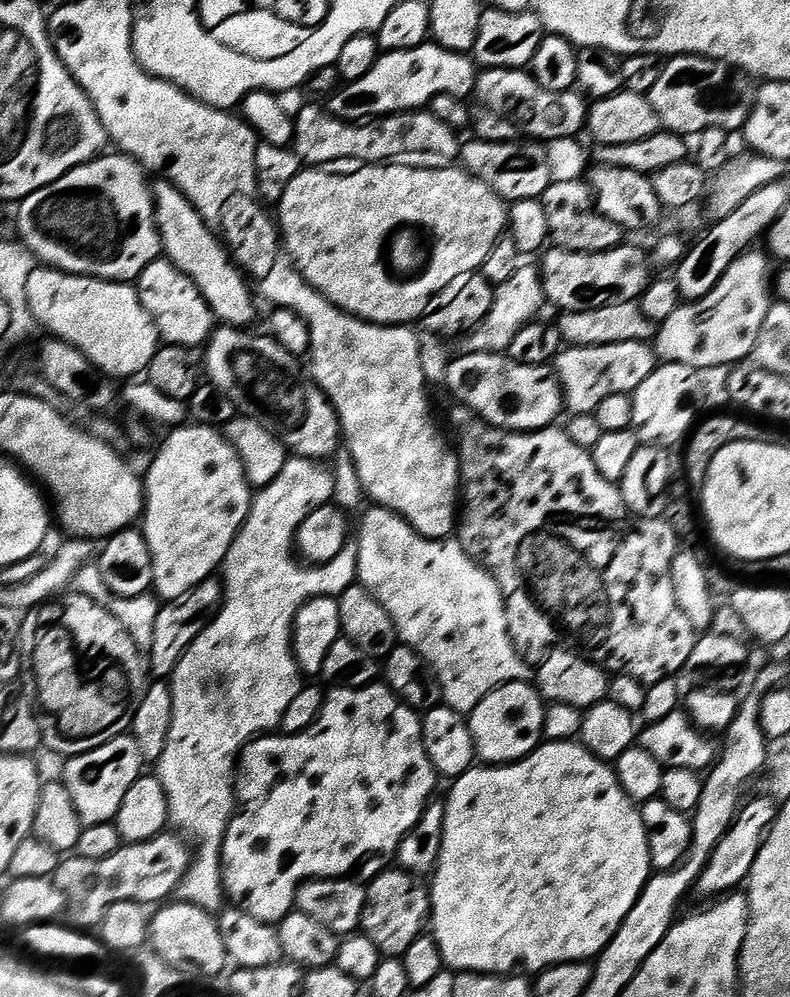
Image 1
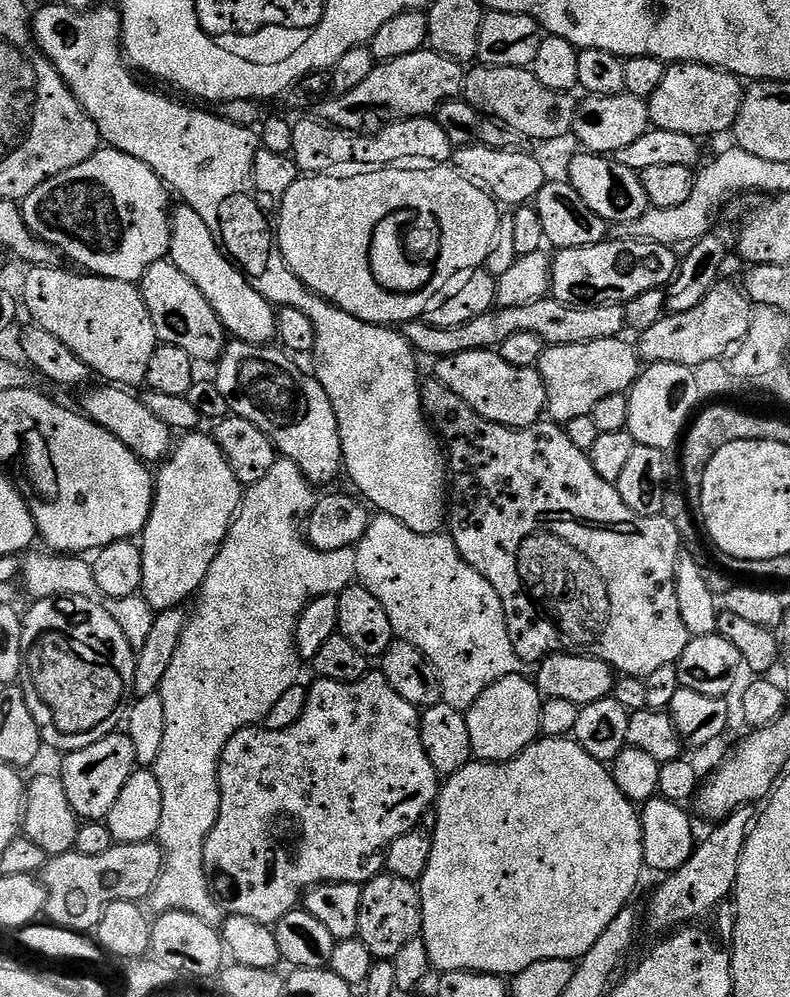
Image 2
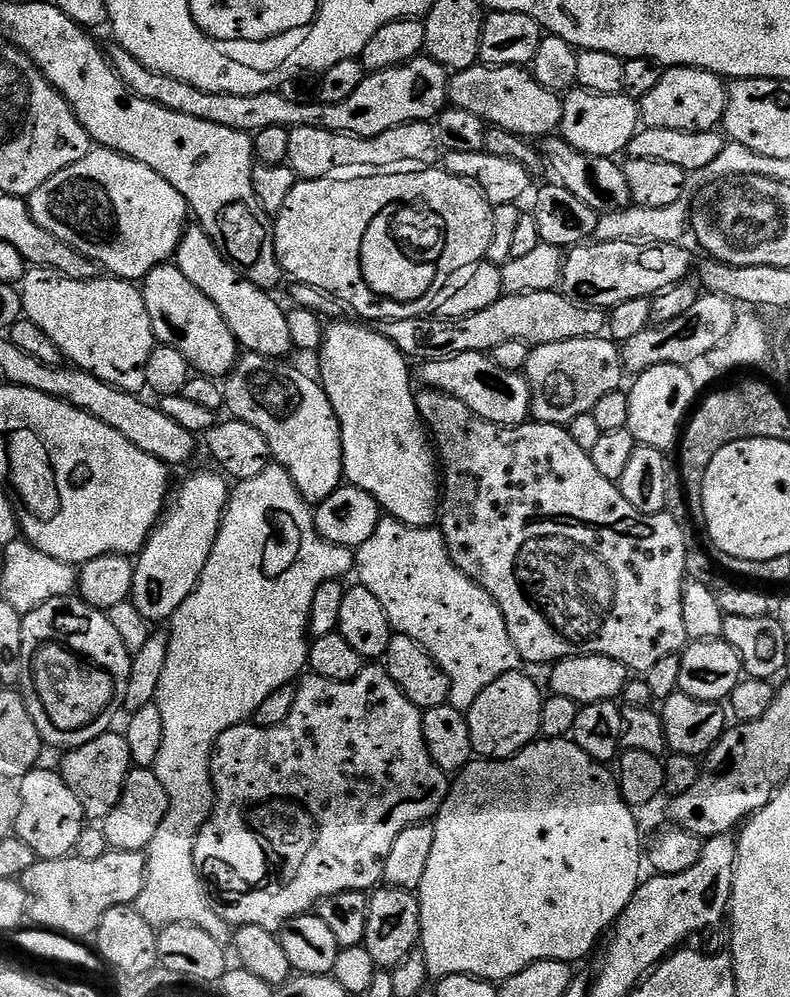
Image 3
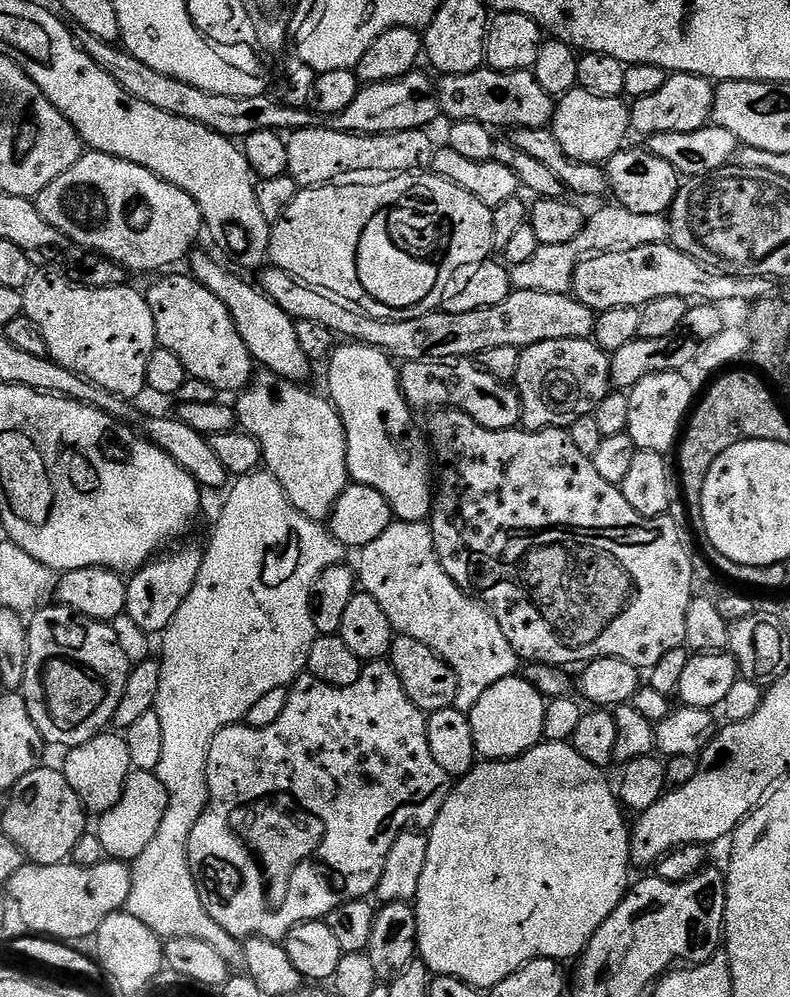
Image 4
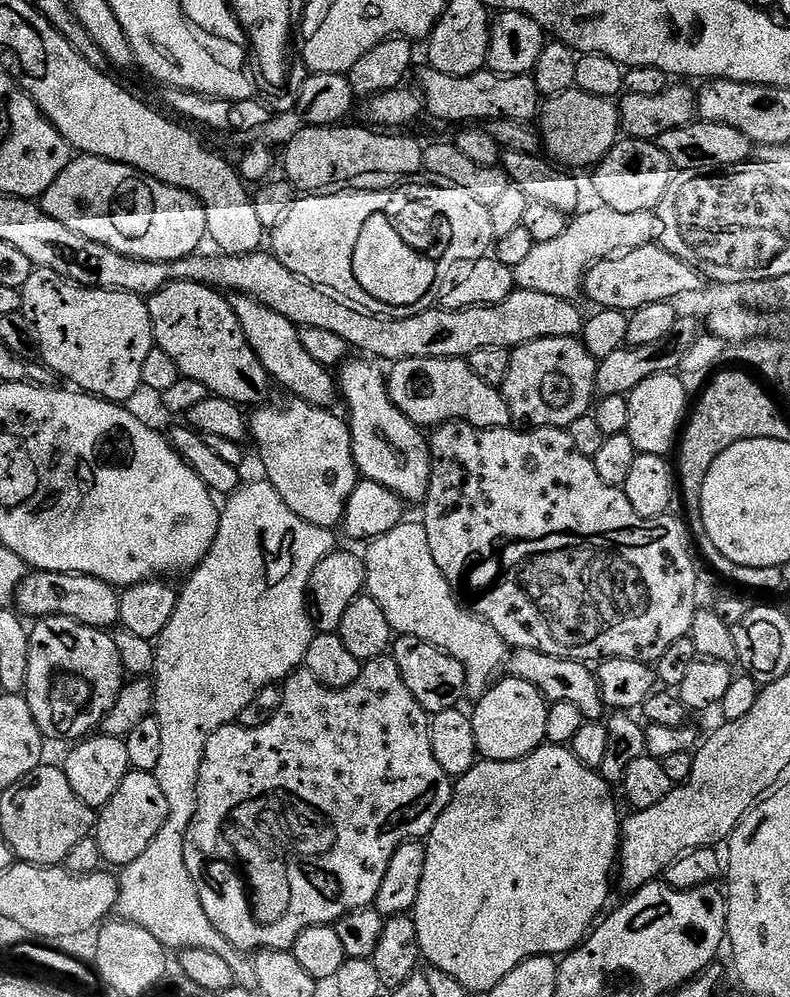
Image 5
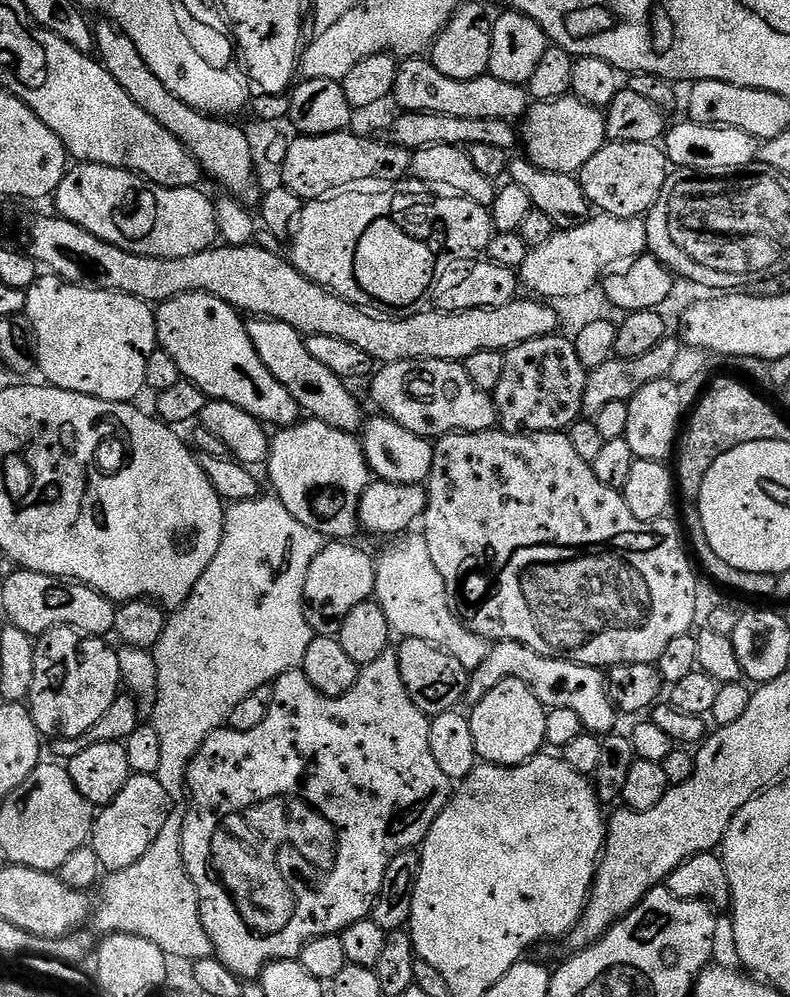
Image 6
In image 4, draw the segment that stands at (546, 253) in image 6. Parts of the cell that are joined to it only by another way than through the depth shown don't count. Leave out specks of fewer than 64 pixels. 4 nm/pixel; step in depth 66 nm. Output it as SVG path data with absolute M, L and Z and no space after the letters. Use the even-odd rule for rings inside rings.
M609 202L605 208L598 209L593 216L591 213L585 219L583 230L570 242L562 242L562 246L542 244L538 250L534 250L534 255L527 262L522 262L522 266L511 266L512 286L518 292L534 290L542 294L568 294L572 290L574 270L589 254L663 244L668 239L668 221L664 216L634 214L634 210L626 210L615 202Z

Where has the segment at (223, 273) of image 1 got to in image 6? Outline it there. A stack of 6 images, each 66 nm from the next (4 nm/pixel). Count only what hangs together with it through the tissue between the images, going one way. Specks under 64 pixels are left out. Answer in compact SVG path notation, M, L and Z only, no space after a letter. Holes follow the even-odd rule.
M252 318L247 321L250 342L254 342L254 350L258 350L258 358L266 362L266 370L290 390L290 394L298 402L301 413L307 414L318 422L326 422L326 426L334 426L334 430L342 430L353 434L361 431L366 415L360 409L356 396L349 385L338 378L338 374L326 370L306 350L304 336L298 330L286 326L286 322L278 322L267 318Z

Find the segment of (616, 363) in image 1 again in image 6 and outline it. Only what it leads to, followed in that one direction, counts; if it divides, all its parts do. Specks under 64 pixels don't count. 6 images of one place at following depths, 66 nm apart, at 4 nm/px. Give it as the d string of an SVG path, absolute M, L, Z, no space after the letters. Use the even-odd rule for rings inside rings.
M561 334L534 338L504 352L506 366L502 369L502 379L494 393L496 418L505 432L527 434L530 432L563 432L572 427L582 416L582 394L586 394L589 369L578 362L578 350L571 339Z

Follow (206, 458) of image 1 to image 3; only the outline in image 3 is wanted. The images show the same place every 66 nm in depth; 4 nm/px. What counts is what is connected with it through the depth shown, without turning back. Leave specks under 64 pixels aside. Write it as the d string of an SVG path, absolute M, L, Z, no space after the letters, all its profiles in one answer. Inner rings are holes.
M211 471L196 472L181 482L160 523L153 528L147 544L138 553L130 602L146 621L171 621L178 606L182 606L196 590L206 558L210 558L210 550L214 550L220 523L228 508L230 484L219 471Z

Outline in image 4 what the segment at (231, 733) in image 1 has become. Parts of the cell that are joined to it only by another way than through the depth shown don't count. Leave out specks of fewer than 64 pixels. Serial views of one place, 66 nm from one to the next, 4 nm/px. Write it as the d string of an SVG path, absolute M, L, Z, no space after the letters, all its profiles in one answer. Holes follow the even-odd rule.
M257 470L251 472L248 476L239 477L227 489L227 492L228 497L225 498L224 505L220 508L220 517L217 518L216 529L212 532L212 541L209 542L208 548L203 549L204 557L202 558L202 566L198 570L198 578L194 582L190 594L182 602L182 606L178 606L178 614L174 614L170 626L163 632L161 640L164 641L158 644L160 681L158 682L158 698L154 710L162 722L162 762L158 762L155 774L162 782L162 786L166 786L168 809L166 810L166 818L162 818L162 826L158 826L158 834L154 834L154 842L150 842L150 846L146 846L146 850L142 850L140 857L131 865L132 885L130 886L130 898L126 910L130 914L134 914L134 918L138 918L138 922L146 922L146 926L150 926L150 930L154 930L154 934L158 934L162 938L168 940L198 938L202 942L207 942L209 946L214 946L214 950L218 950L219 956L228 963L229 969L233 973L244 974L246 973L246 954L244 953L243 943L237 937L226 934L226 930L222 930L222 926L218 926L218 922L214 922L214 918L210 918L206 906L202 906L198 886L194 882L192 871L188 865L190 830L194 830L198 818L202 818L202 814L208 805L206 766L210 754L210 742L214 742L214 738L222 730L231 728L232 725L239 724L247 718L250 709L262 699L262 694L266 694L269 690L275 688L288 688L296 679L305 675L308 659L310 658L310 646L316 641L318 635L312 617L312 587L316 585L316 580L326 569L333 568L336 564L345 563L346 549L343 544L336 542L332 533L328 531L323 523L303 516L292 505L290 498L286 498L286 490L282 490L278 478L274 478L266 470Z

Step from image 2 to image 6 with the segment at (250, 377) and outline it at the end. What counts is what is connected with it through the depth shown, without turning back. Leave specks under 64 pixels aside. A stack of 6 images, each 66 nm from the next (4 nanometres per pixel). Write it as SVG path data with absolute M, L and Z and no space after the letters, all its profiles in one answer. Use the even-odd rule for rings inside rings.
M311 418L301 419L299 422L292 424L288 428L281 428L271 437L268 446L268 458L266 461L266 469L268 468L268 480L272 483L271 491L277 500L282 502L282 506L286 506L286 510L290 510L290 514L294 514L294 518L298 518L298 522L302 522L302 526L310 526L310 530L314 530L320 536L327 538L332 542L348 542L352 536L361 535L360 527L360 499L362 494L368 488L370 483L370 469L368 460L364 457L364 445L353 433L343 432L342 430L334 430L334 426L326 426L326 422L318 422Z

